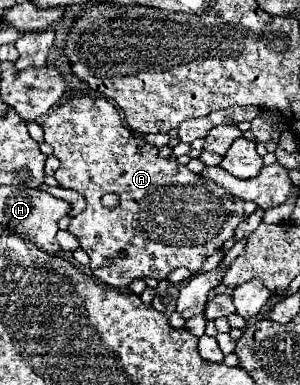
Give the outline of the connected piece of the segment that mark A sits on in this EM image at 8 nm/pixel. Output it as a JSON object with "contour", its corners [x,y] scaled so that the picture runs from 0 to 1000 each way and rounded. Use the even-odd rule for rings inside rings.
{"contour":[[[343,252],[223,257],[157,294],[143,340],[150,371],[177,382],[177,403],[203,418],[203,434],[177,455],[190,481],[257,496],[290,522],[283,548],[237,564],[223,600],[257,616],[270,647],[297,662],[310,719],[363,745],[417,751],[443,725],[490,719],[537,730],[590,694],[623,694],[637,709],[657,709],[683,673],[743,642],[743,631],[777,616],[790,584],[857,543],[850,527],[763,506],[737,481],[630,444],[590,413],[530,408],[530,387],[483,361],[450,356],[437,335],[410,325],[390,278]],[[350,501],[390,506],[397,532],[343,538],[337,512]]]}

